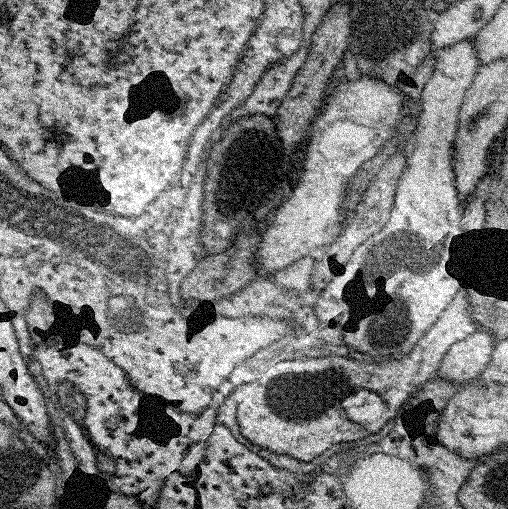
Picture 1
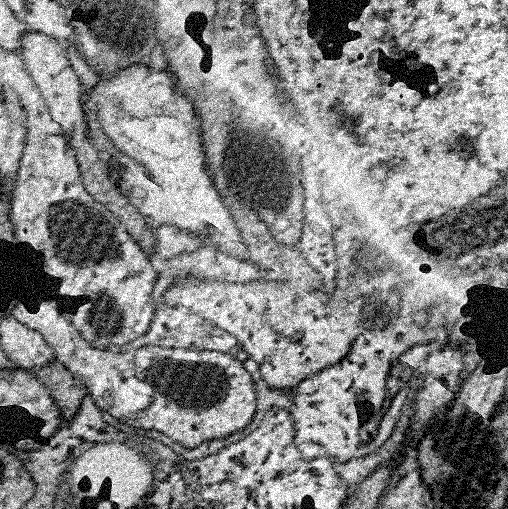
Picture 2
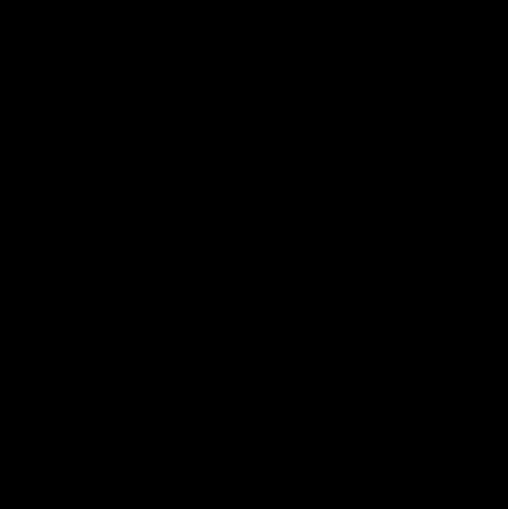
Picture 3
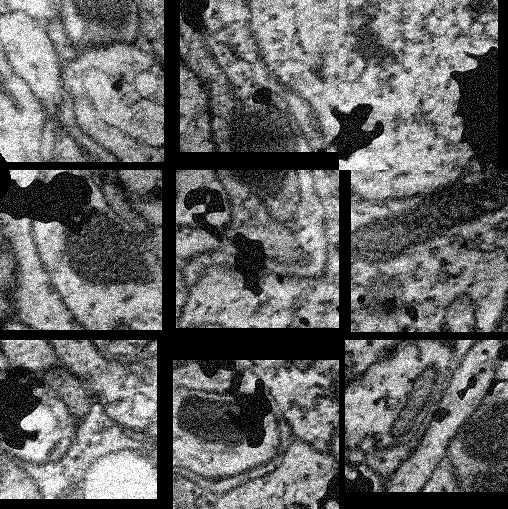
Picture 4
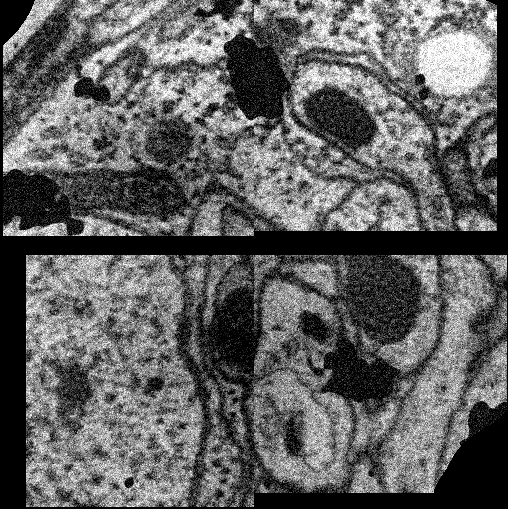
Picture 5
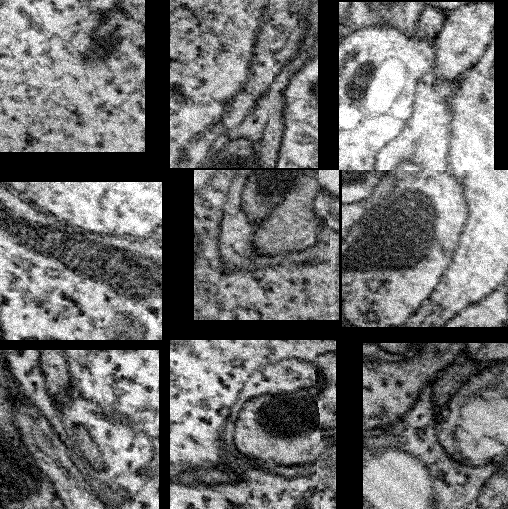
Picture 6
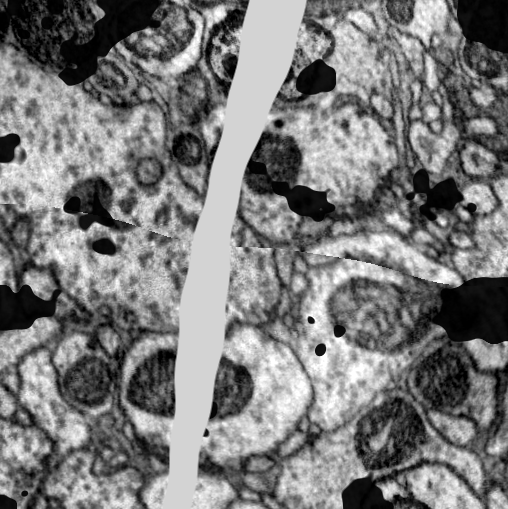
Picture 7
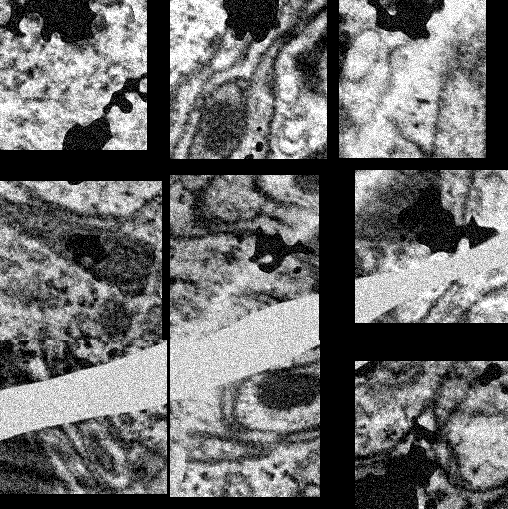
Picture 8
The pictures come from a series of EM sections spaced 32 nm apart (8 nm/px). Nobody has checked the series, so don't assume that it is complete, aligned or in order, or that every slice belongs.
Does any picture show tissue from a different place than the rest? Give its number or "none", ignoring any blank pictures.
7

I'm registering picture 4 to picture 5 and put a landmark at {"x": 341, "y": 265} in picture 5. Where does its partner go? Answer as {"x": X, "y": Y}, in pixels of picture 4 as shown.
{"x": 152, "y": 259}

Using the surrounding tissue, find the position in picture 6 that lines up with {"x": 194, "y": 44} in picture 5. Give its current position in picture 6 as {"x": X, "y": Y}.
{"x": 106, "y": 427}

